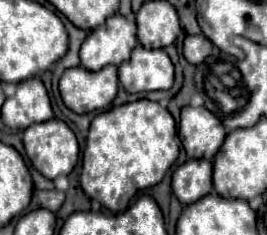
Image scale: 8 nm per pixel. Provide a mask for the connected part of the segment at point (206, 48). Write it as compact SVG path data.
M203 34L187 36L187 38L185 38L183 56L185 56L187 62L191 62L191 64L201 64L207 56L211 56L211 52L213 52L213 44L211 44Z

